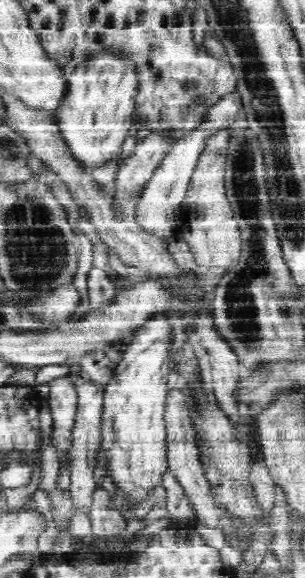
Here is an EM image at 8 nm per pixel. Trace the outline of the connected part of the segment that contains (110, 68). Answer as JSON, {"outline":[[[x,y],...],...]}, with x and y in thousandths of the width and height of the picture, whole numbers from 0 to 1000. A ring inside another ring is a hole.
{"outline":[[[325,97],[262,114],[230,111],[200,123],[213,152],[210,166],[177,187],[187,225],[236,275],[302,298],[374,275],[423,235],[436,168],[446,166],[446,123],[433,109],[370,102],[370,97]]]}

